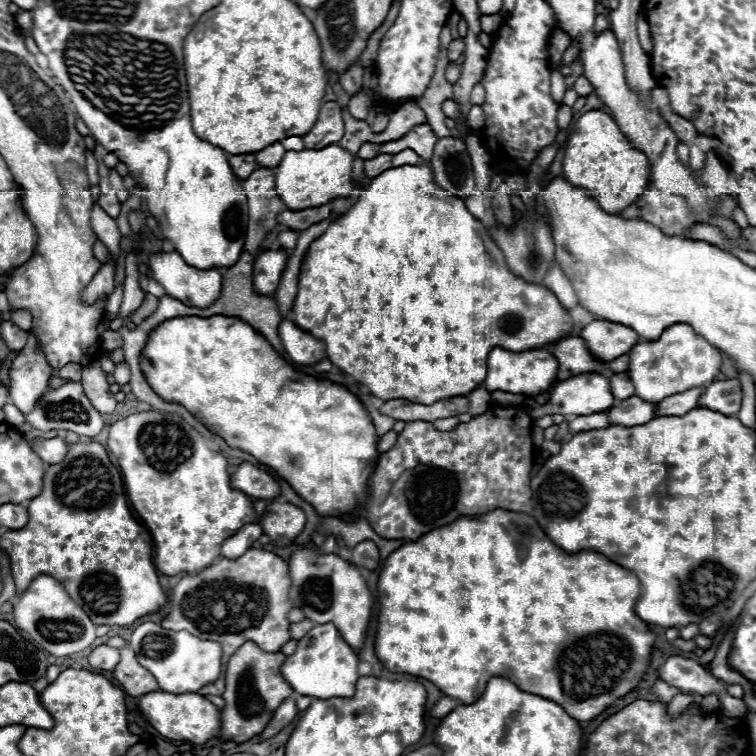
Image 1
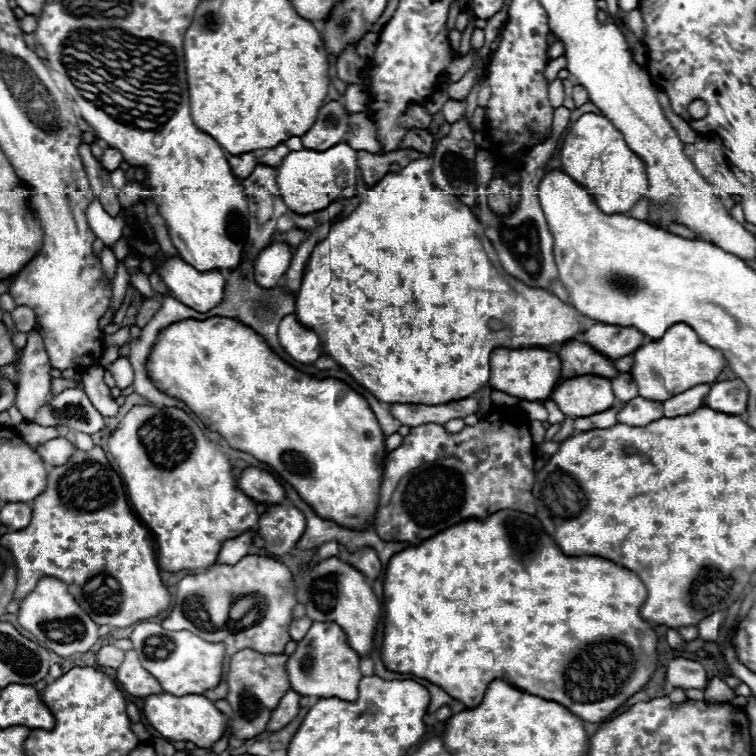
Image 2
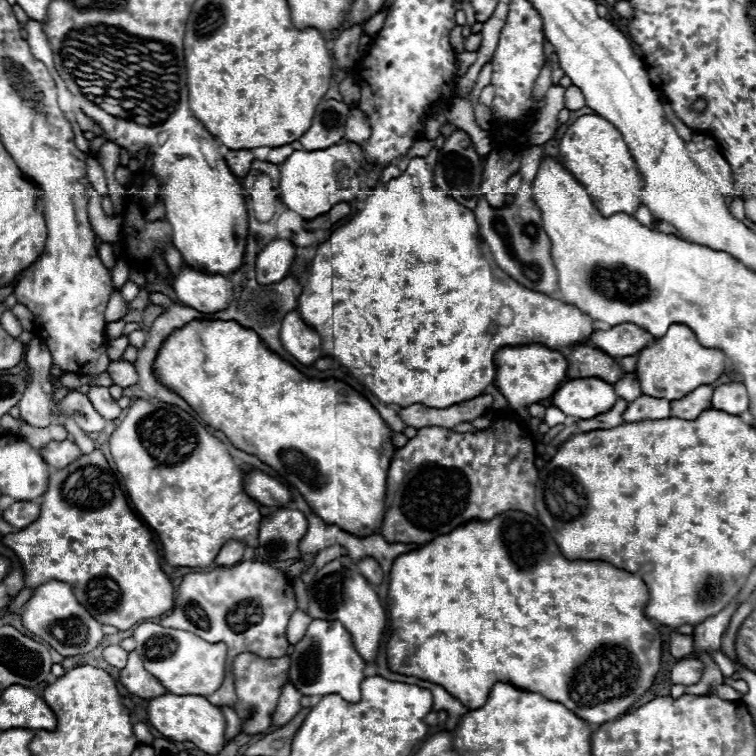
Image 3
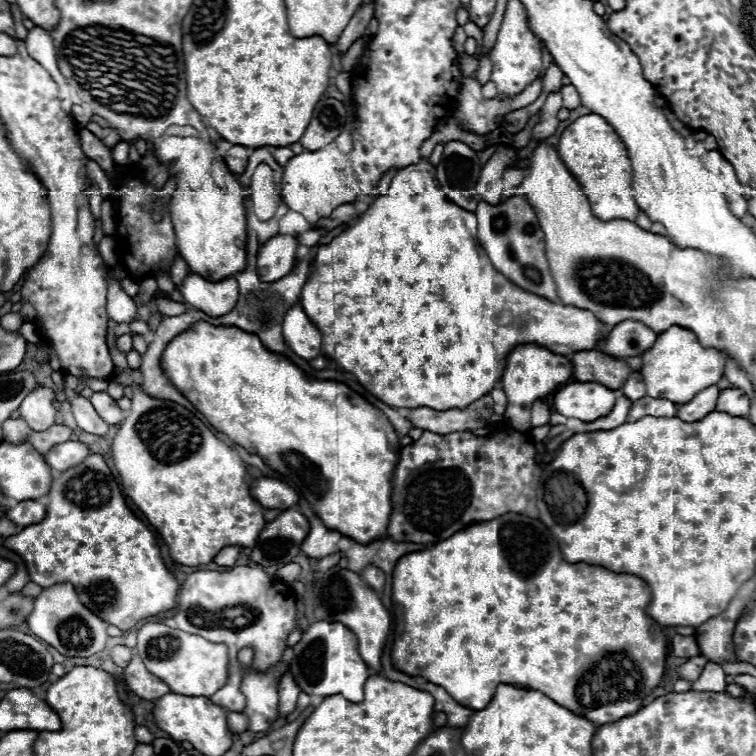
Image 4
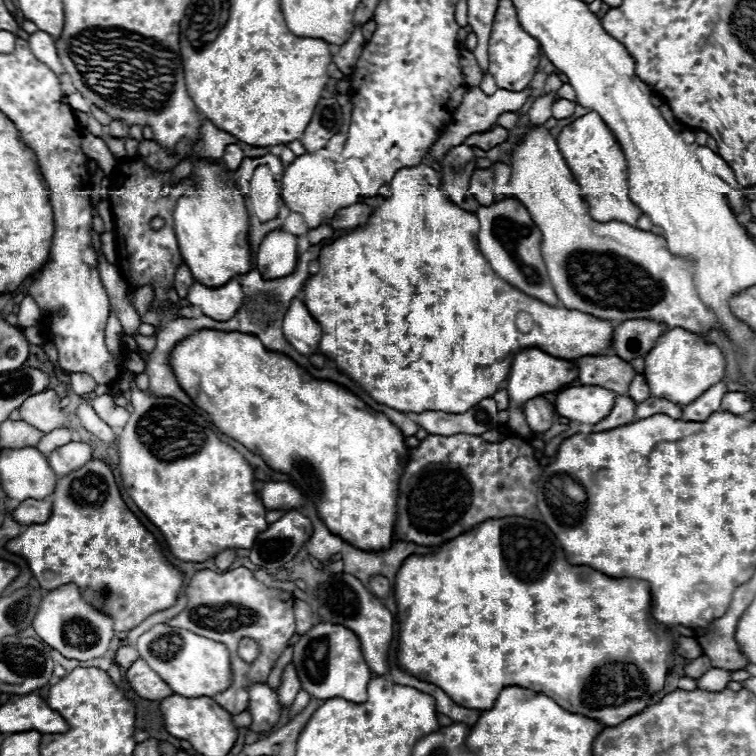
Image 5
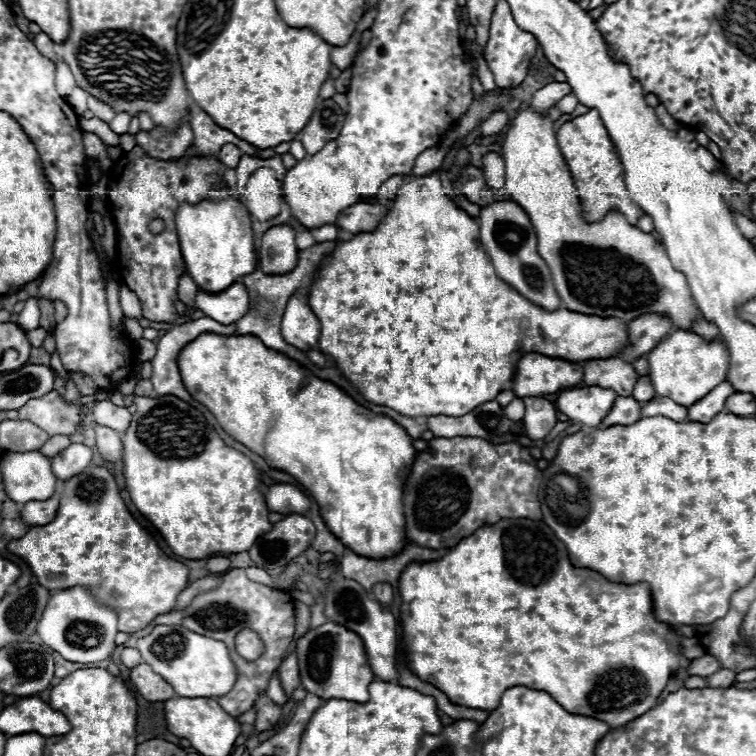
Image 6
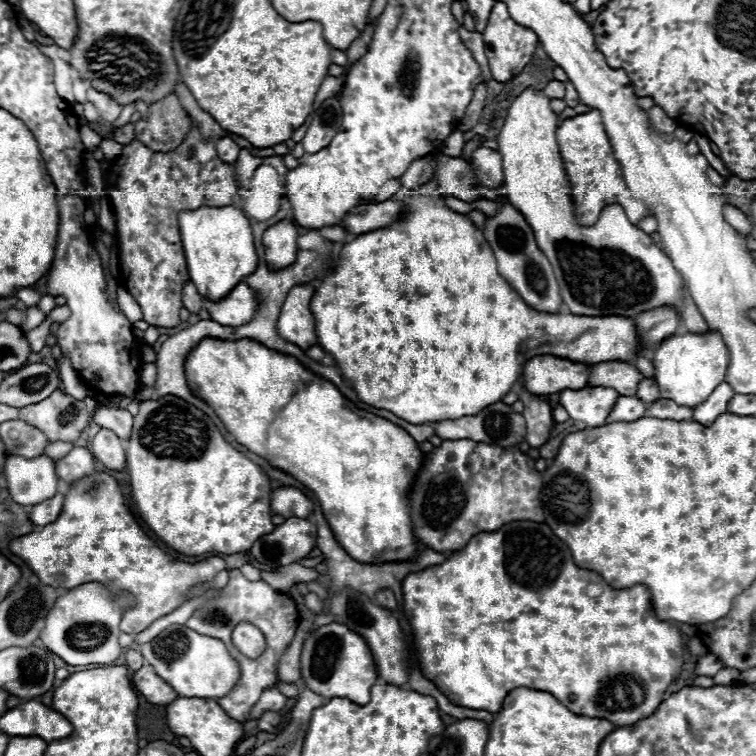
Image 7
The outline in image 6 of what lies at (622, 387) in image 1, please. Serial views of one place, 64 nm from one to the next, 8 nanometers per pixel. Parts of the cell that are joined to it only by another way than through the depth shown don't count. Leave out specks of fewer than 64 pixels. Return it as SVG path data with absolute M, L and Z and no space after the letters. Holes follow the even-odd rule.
M640 376L638 380L636 380L636 384L634 384L634 392L632 392L632 398L636 398L638 402L648 402L648 400L652 400L656 396L656 392L654 392L654 388L652 388L652 384L650 384L650 378L648 376Z

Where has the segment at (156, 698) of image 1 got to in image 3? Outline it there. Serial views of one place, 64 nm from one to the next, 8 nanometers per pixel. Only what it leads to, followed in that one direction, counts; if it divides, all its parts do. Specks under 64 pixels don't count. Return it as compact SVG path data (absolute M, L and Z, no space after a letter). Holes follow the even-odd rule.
M166 694L166 696L158 696L158 700L148 700L148 720L168 740L194 742L196 748L208 754L218 754L224 748L224 728L226 728L224 714L218 706L210 704L204 696Z

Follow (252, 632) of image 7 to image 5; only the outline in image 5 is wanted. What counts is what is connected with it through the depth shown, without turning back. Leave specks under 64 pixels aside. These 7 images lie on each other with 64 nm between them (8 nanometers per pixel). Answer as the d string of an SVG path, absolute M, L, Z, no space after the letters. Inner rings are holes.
M244 638L244 640L240 642L240 646L238 646L238 656L242 656L242 660L246 660L246 662L252 662L252 660L258 656L258 646L256 646L256 642L250 640L250 638Z

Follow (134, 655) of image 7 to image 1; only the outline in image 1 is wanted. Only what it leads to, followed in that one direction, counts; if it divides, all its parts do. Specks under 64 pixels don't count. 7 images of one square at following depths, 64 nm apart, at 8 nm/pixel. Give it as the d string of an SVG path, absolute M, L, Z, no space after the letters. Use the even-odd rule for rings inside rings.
M106 644L96 646L90 654L88 654L88 664L92 668L100 668L100 670L112 670L120 660L120 652L118 648L110 648Z

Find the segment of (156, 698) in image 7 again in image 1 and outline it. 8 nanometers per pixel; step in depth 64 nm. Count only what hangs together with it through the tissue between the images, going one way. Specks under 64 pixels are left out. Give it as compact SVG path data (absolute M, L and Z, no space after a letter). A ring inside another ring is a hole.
M128 646L120 648L120 656L122 656L122 660L116 664L112 674L120 682L120 688L126 694L130 694L130 696L142 696L142 694L160 690L156 680L154 680L154 676L146 668L142 668L138 664L138 658L136 658L132 648L128 648Z

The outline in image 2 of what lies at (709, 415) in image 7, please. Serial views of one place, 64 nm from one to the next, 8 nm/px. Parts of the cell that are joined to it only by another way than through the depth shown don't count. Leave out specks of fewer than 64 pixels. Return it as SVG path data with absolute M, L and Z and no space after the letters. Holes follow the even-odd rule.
M698 384L678 396L672 396L670 400L664 400L664 416L674 418L674 416L686 416L692 414L696 408L704 406L704 398L710 392L710 384Z

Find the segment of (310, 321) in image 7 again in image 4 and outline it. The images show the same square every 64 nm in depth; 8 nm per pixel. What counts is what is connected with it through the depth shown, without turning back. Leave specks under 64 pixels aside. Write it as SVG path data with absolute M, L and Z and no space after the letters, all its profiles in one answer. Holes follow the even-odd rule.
M294 304L294 308L286 312L286 320L282 324L282 336L286 340L286 346L302 360L314 360L316 356L322 354L320 352L320 332L308 320L300 304Z

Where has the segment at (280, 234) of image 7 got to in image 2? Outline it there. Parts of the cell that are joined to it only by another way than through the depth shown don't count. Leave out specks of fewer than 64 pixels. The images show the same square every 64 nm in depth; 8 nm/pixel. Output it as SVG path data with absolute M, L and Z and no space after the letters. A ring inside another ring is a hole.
M272 244L264 248L254 262L254 280L260 288L274 288L280 284L292 260L288 244Z

